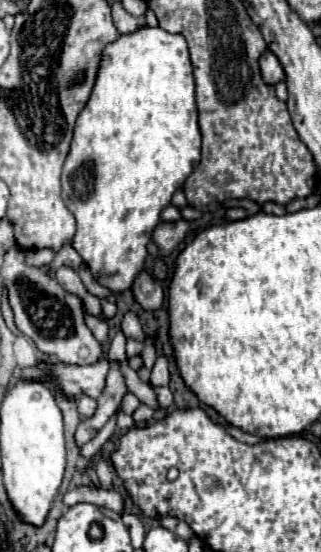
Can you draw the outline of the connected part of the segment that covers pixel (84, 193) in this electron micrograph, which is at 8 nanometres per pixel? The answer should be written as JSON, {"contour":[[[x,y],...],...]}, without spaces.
{"contour":[[[140,27],[134,33],[120,35],[102,49],[96,83],[86,107],[80,111],[70,153],[62,169],[62,197],[76,217],[76,237],[72,247],[86,261],[88,269],[102,285],[114,293],[130,289],[134,277],[142,271],[148,243],[160,213],[186,177],[198,167],[200,131],[194,99],[194,75],[186,39],[180,33],[168,33],[162,27]]]}

